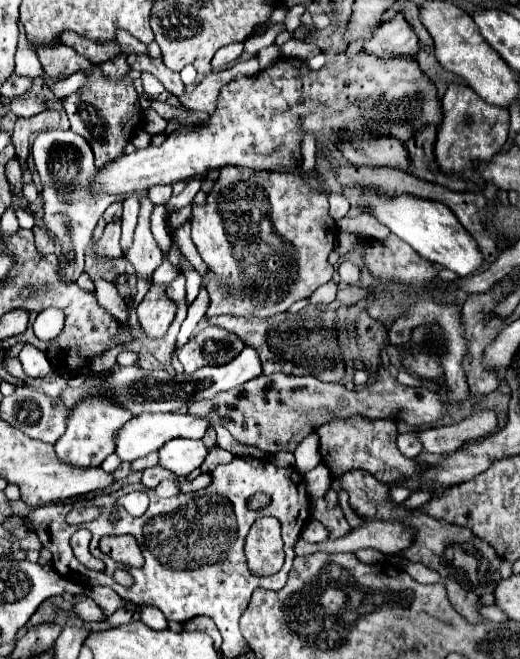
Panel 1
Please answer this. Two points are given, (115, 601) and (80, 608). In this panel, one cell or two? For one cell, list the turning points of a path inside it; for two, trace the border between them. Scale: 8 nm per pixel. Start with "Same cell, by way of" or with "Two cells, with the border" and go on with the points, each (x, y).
Two cells, with the border (84, 596), (91, 598), (91, 600), (94, 600), (105, 611), (106, 617)

